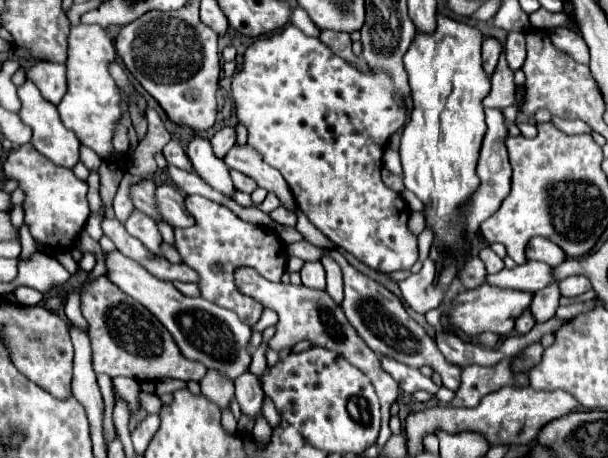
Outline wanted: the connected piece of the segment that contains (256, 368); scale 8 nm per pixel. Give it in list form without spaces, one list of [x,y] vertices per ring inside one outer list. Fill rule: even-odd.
[[[262,343],[259,348],[252,354],[252,362],[250,364],[250,371],[255,374],[258,378],[263,374],[267,368],[266,362],[266,350],[268,346]]]

